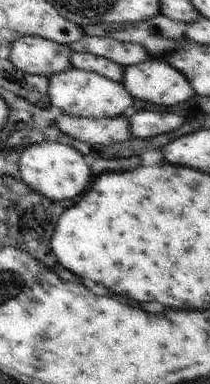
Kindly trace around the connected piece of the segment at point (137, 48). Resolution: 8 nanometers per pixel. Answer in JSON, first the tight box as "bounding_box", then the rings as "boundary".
{"bounding_box":[70,35,149,67],"boundary":[[[85,35],[81,37],[81,40],[70,44],[70,49],[112,60],[122,67],[136,65],[149,58],[148,52],[145,52],[145,48],[141,45],[119,42],[109,37],[101,38]]]}

